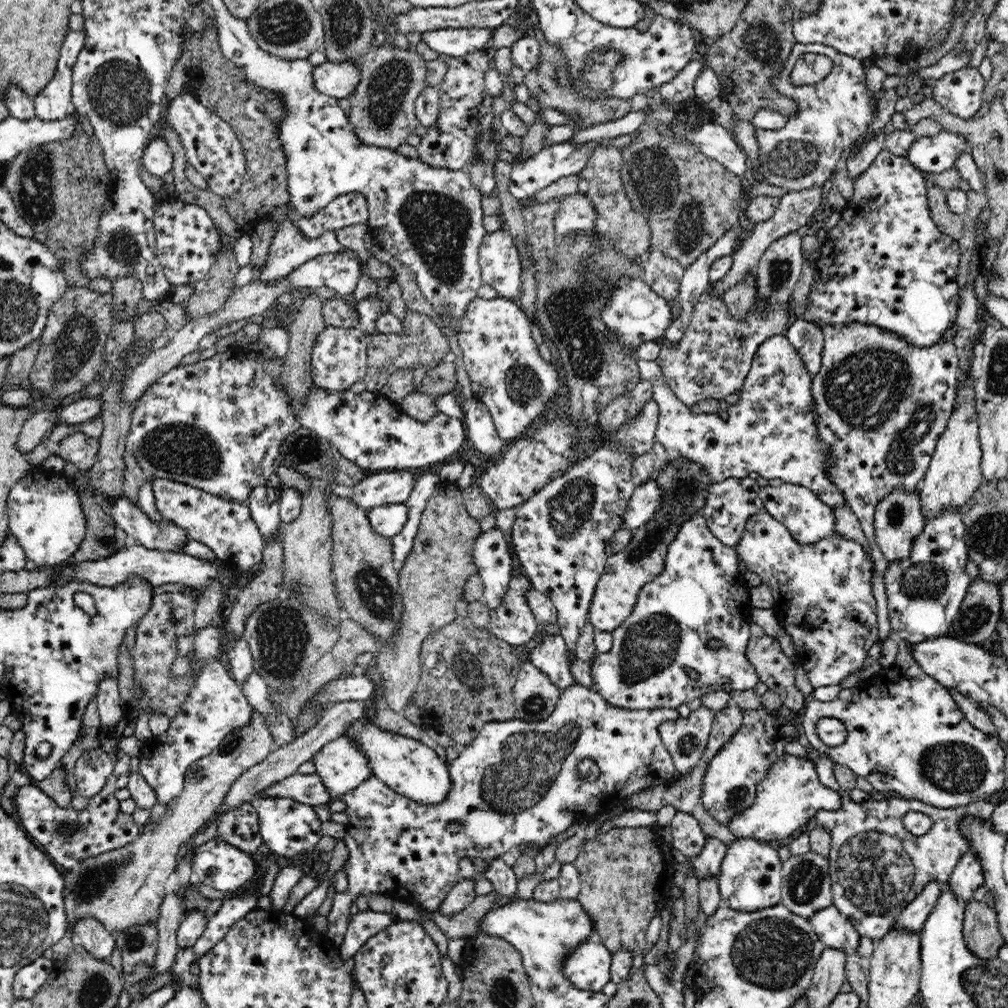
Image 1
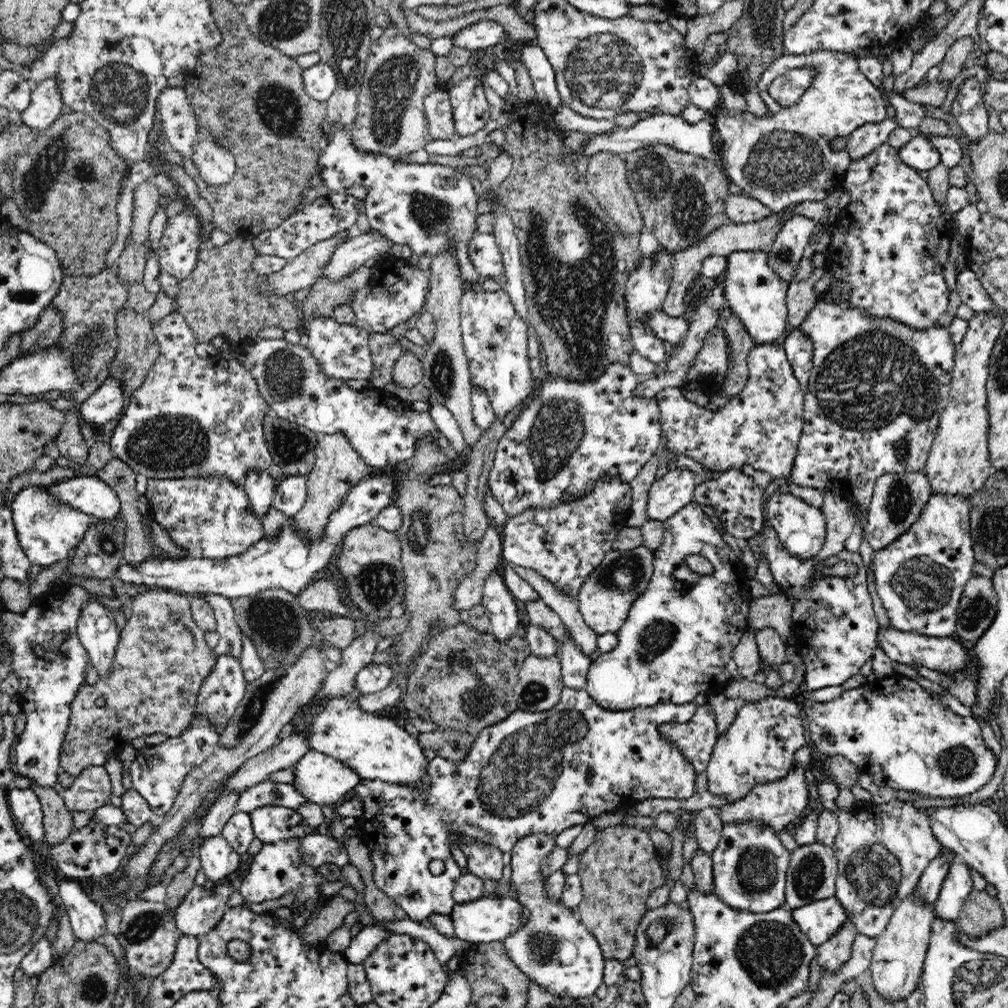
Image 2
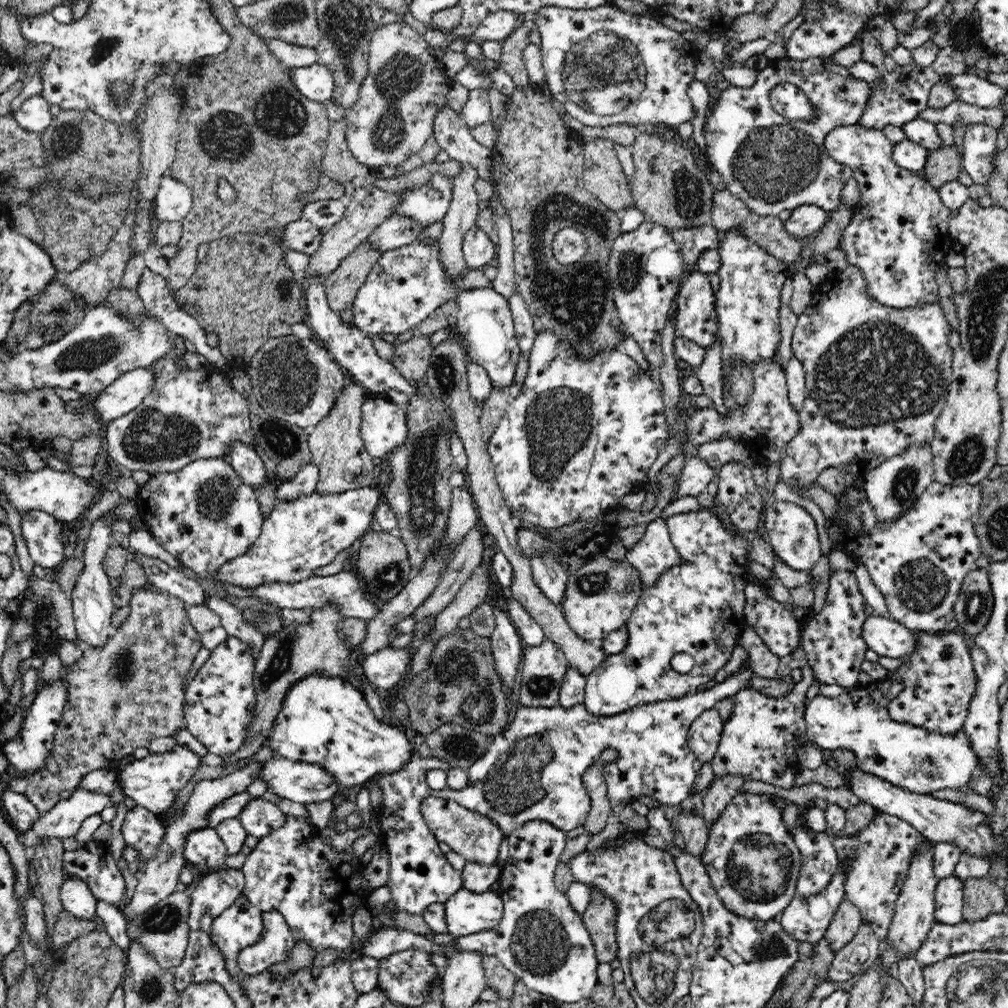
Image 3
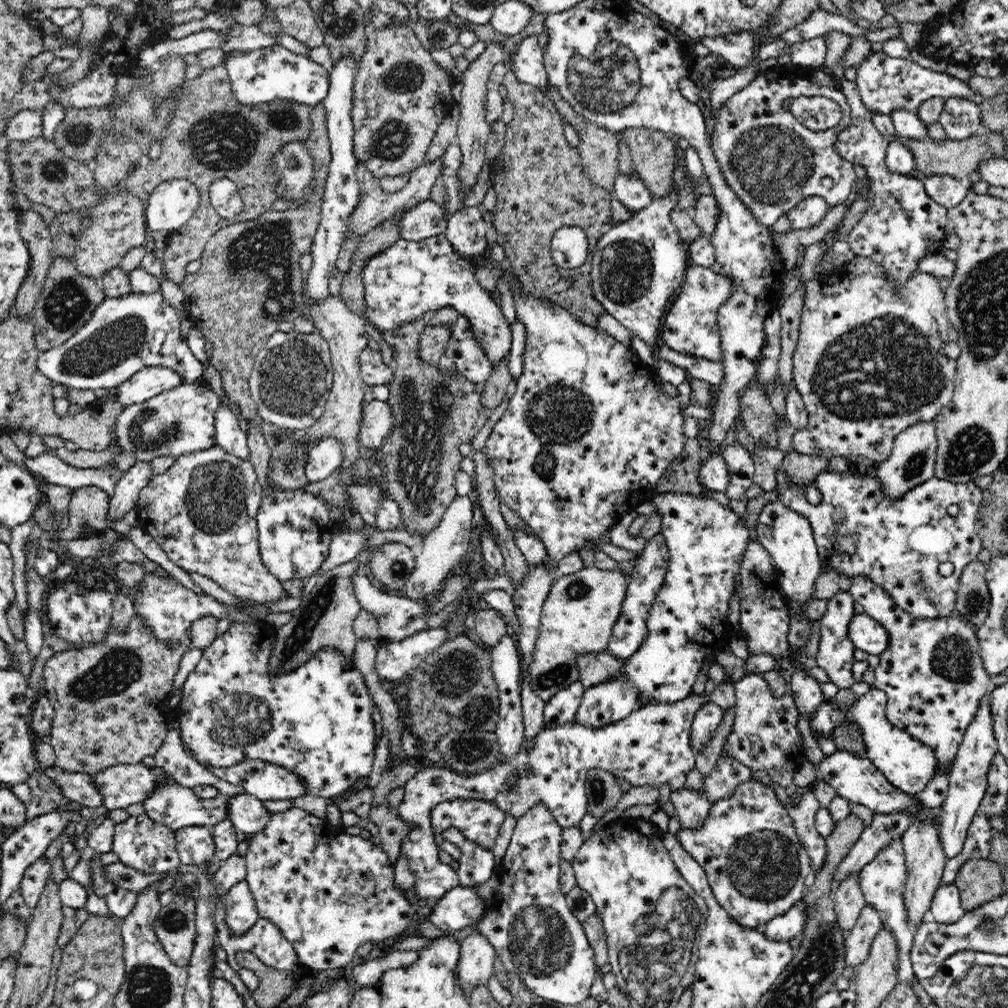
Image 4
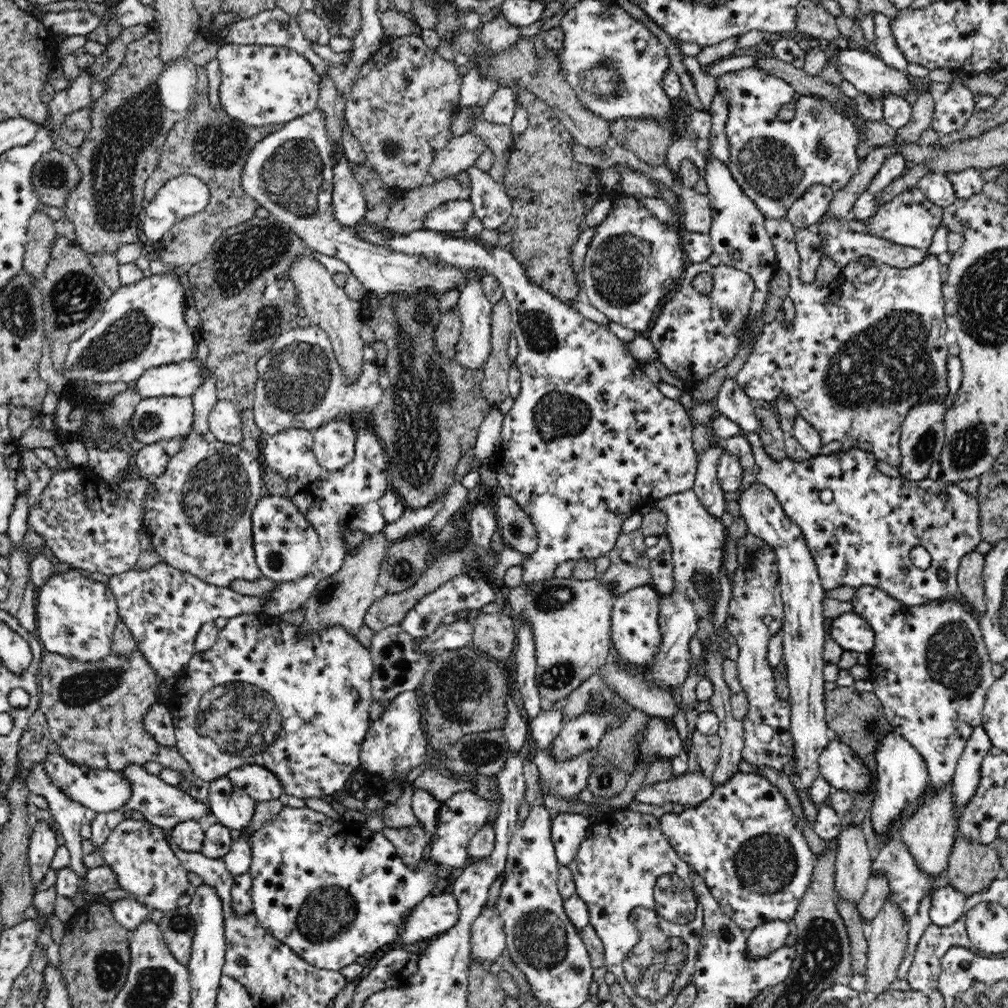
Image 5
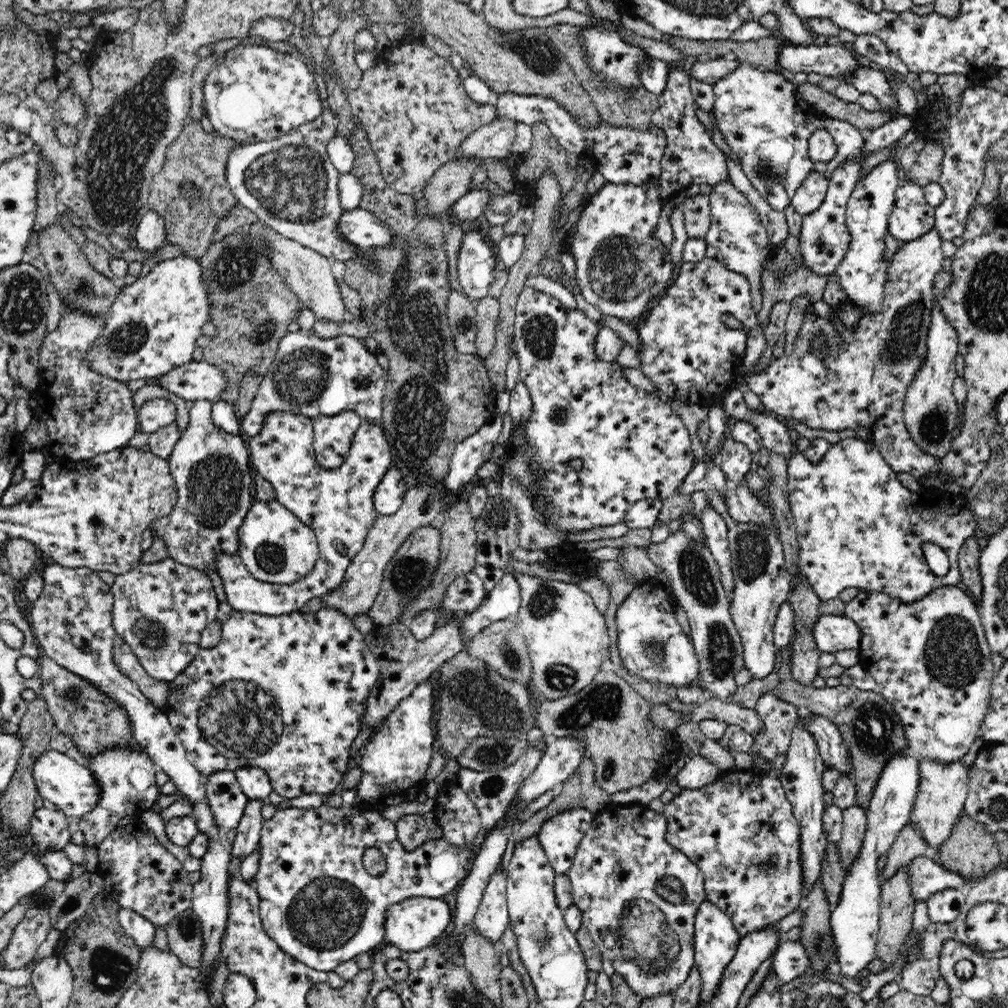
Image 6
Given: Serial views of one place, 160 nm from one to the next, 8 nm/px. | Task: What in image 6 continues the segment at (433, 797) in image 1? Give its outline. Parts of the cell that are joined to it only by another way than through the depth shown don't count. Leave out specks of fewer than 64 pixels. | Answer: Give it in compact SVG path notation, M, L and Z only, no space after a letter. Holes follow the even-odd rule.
M322 606L320 610L310 614L297 611L281 616L234 611L222 623L219 643L212 648L201 648L190 664L178 676L175 676L174 680L167 682L169 696L168 706L165 706L164 712L187 750L189 759L204 776L220 772L220 770L235 771L240 767L254 766L266 771L273 791L284 798L296 798L302 794L312 794L312 792L327 797L338 788L338 784L342 782L342 776L346 775L353 763L349 759L348 750L360 732L360 718L366 710L367 697L376 685L378 677L377 657L369 650L365 636L338 608Z

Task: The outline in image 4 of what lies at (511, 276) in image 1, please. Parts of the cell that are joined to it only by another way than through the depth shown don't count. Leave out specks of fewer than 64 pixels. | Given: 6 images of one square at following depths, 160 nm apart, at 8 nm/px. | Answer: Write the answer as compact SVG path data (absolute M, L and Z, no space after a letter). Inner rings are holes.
M465 206L450 216L444 233L461 256L477 261L490 249L486 230L486 222L479 208Z

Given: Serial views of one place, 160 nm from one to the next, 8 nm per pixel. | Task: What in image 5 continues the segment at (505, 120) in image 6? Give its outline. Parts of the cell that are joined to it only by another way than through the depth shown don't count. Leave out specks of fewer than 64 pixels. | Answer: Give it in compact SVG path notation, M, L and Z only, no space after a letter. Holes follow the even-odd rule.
M474 132L454 137L434 157L429 168L428 180L440 180L446 176L457 175L462 170L468 170L487 148L490 149L488 143L482 139L482 136L476 135Z

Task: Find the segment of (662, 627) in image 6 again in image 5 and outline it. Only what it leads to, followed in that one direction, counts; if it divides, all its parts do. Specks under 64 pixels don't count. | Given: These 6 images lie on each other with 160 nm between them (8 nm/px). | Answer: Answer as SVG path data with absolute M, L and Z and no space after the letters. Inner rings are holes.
M650 584L630 590L628 595L618 598L611 611L611 636L620 652L628 662L650 668L662 646L662 633L660 633L660 608L661 595Z

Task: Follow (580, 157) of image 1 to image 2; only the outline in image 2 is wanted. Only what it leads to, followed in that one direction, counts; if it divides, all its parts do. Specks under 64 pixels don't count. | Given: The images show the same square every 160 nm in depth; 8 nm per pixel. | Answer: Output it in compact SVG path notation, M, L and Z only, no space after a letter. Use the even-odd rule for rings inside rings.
M660 114L645 116L638 123L627 129L616 128L614 134L590 135L590 140L586 142L586 157L590 158L601 151L609 151L616 155L627 156L629 153L638 151L648 145L664 144L682 153L697 155L710 161L719 156L717 146L714 142L713 123L710 117L703 119L697 124L689 124L682 116L671 116L670 114Z

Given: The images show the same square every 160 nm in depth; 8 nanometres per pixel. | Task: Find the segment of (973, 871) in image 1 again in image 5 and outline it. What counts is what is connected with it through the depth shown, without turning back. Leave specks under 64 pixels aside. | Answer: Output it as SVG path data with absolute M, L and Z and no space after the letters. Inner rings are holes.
M952 885L935 889L930 898L930 922L941 927L956 923L965 912L967 896Z

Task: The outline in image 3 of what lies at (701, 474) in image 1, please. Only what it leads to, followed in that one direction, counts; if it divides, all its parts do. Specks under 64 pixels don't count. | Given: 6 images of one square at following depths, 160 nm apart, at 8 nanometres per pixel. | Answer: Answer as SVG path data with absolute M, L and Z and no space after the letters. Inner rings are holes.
M602 554L570 573L563 602L558 604L569 628L580 639L604 640L610 632L626 626L634 607L641 598L643 587L638 570L625 559L610 561Z

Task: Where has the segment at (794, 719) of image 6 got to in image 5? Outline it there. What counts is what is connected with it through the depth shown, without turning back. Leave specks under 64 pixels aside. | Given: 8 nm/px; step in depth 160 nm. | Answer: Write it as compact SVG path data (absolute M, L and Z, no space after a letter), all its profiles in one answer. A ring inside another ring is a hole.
M744 534L736 542L736 561L738 566L734 573L732 598L725 625L739 648L738 658L735 660L738 678L750 703L743 718L745 743L741 756L742 760L750 764L769 766L781 771L784 764L792 762L794 741L789 731L791 704L778 698L774 669L767 659L770 639L783 628L784 604L776 553L761 538L754 534Z

